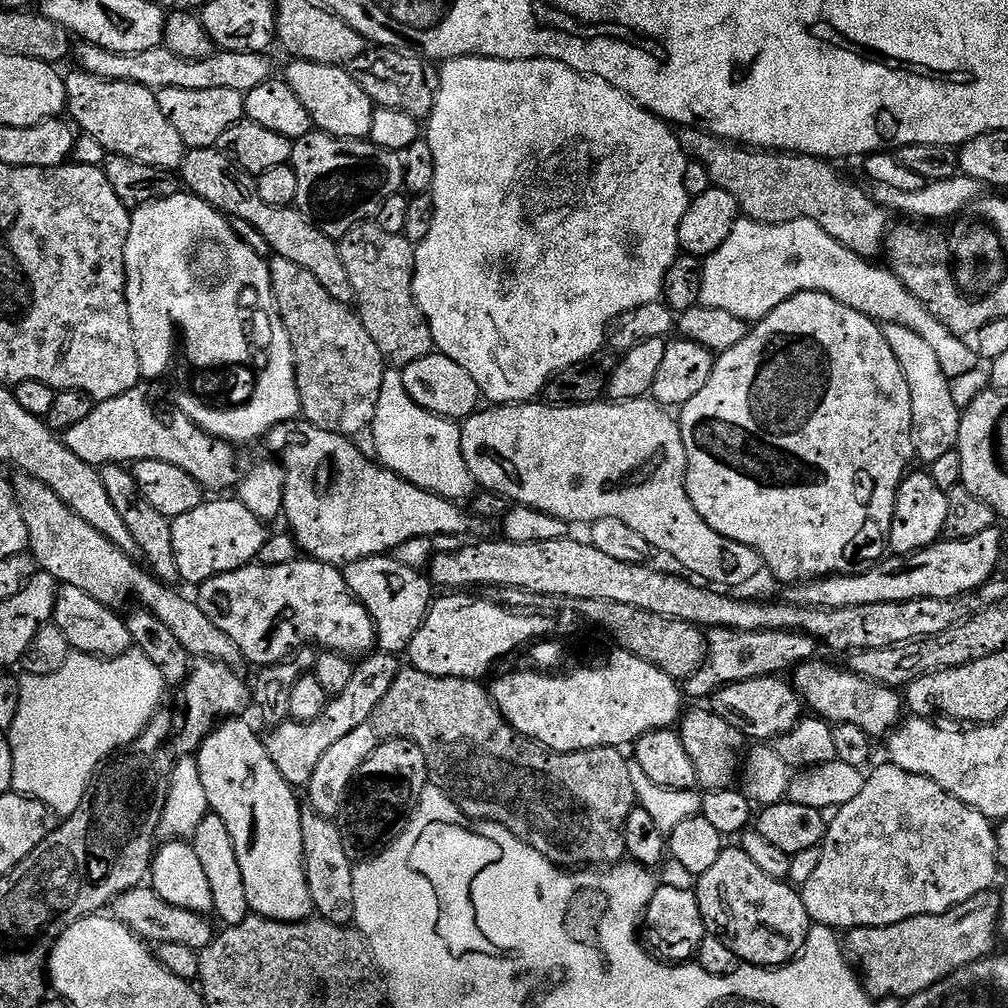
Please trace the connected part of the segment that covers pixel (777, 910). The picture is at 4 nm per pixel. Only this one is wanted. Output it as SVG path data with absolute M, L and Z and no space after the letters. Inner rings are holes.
M740 846L725 847L718 862L695 881L694 891L707 935L724 940L737 961L754 968L792 963L812 930L803 895L791 883L770 878Z

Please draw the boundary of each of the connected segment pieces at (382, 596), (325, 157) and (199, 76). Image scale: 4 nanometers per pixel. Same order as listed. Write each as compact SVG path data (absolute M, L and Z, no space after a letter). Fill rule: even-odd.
M392 554L362 558L343 569L350 590L366 606L376 627L375 647L381 652L407 653L414 634L434 603L434 585L423 571L398 562Z
M319 130L307 132L294 141L292 168L298 174L298 194L295 207L322 234L333 238L345 236L354 226L367 224L379 217L386 198L397 195L404 188L404 157L399 152L382 150L368 140L340 140Z
M77 43L74 48L74 60L78 63L79 71L89 72L103 80L121 80L134 82L153 90L162 88L181 88L182 90L238 90L249 92L254 86L262 86L272 75L268 65L268 56L258 52L225 52L217 51L205 60L180 60L169 48L163 46L154 50L146 50L138 54L118 54L106 50L102 46Z

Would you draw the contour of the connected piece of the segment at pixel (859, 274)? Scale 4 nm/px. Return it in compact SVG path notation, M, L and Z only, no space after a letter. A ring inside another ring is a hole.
M741 218L734 230L730 230L730 238L704 260L700 303L726 310L743 320L763 320L779 304L800 292L825 292L881 325L902 325L919 333L933 347L942 372L951 381L954 402L960 409L968 408L974 398L989 391L989 373L977 368L979 353L971 343L938 322L887 267L879 268L871 259L854 254L830 238L818 222L760 224L757 220Z

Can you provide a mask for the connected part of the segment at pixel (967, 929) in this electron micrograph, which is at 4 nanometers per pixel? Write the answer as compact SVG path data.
M989 890L966 898L966 902L942 914L906 918L906 922L894 922L894 926L851 929L848 940L846 936L846 948L869 996L903 1002L922 994L922 990L930 990L930 986L950 974L993 955L999 932L1000 893Z

